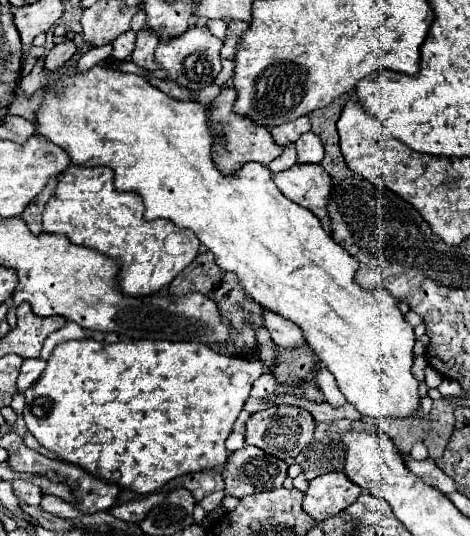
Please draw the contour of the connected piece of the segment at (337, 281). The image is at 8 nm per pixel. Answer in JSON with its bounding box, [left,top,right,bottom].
[21,59,421,421]

